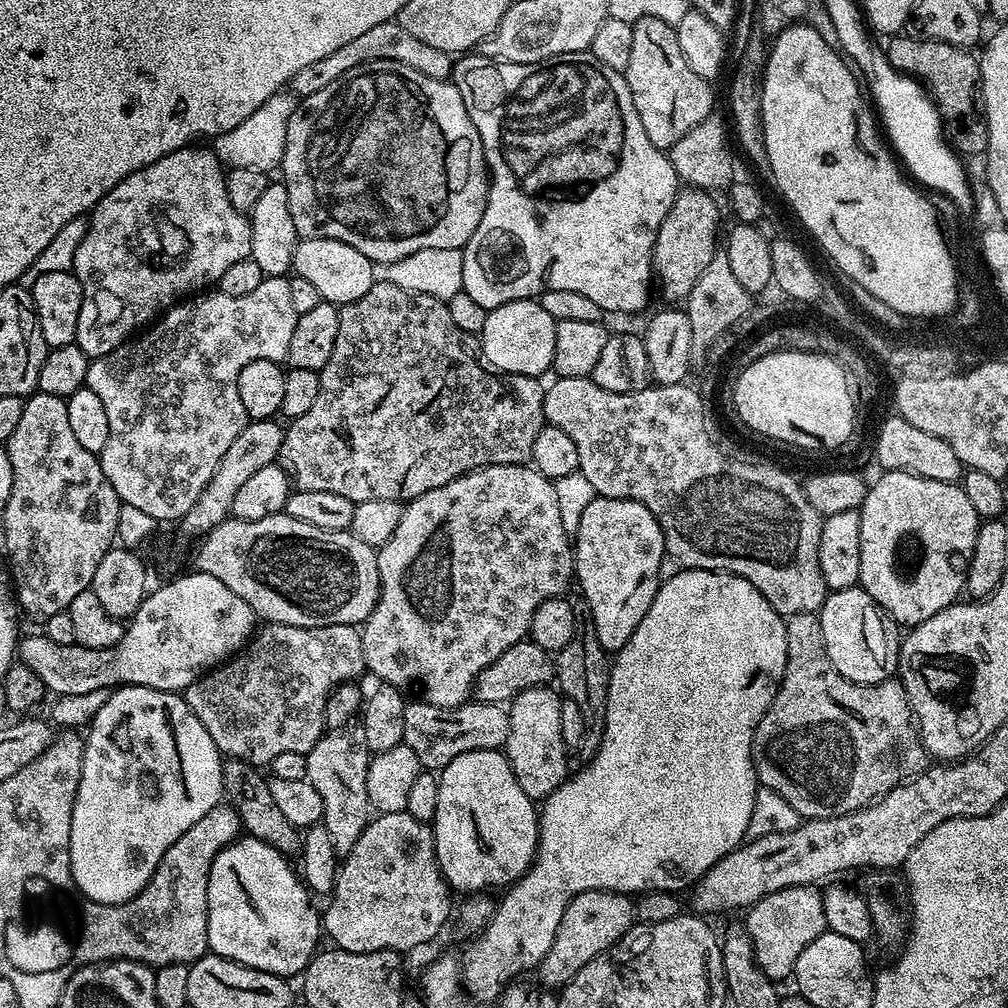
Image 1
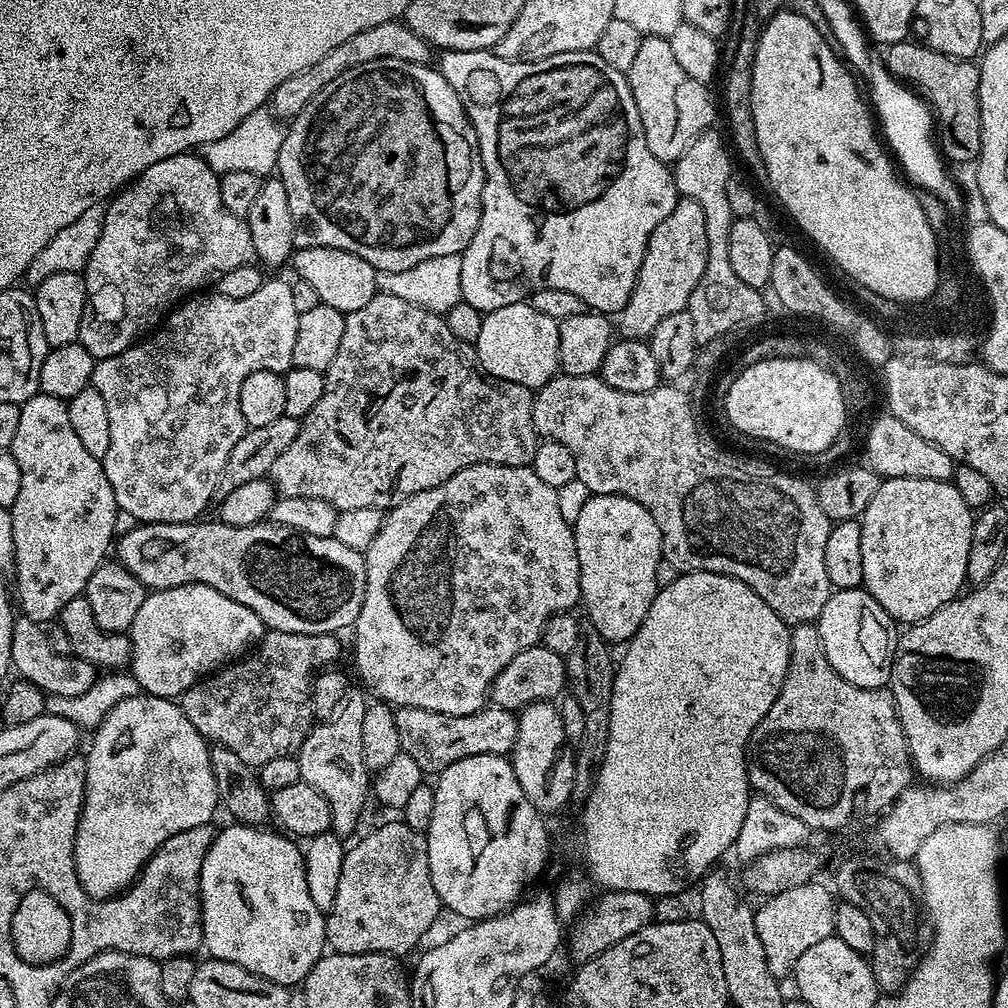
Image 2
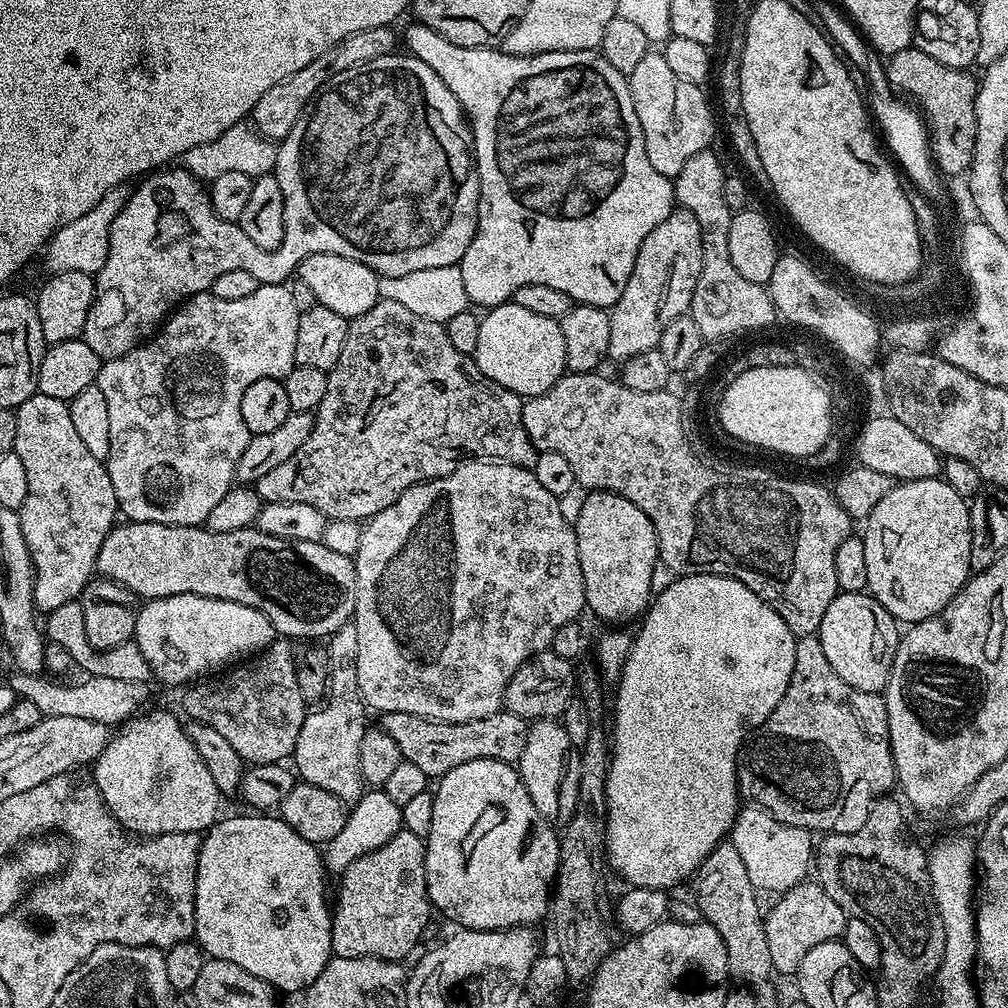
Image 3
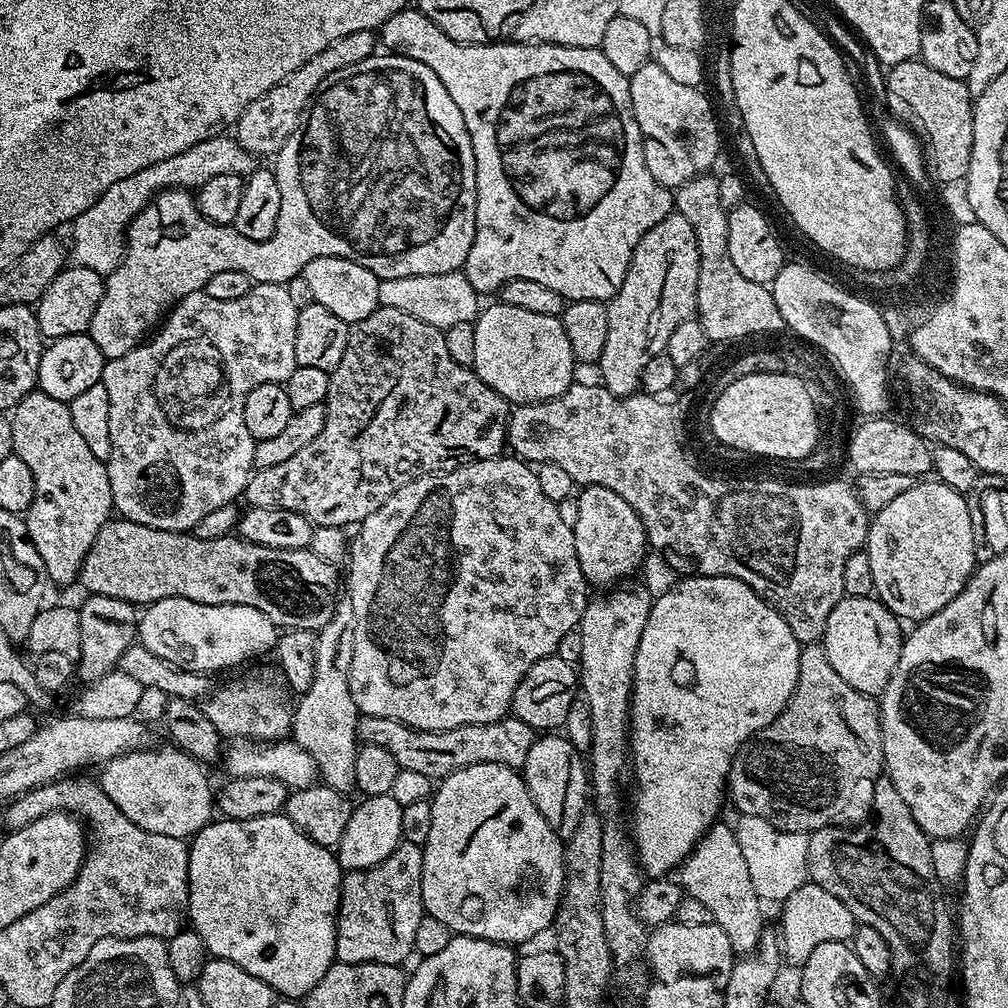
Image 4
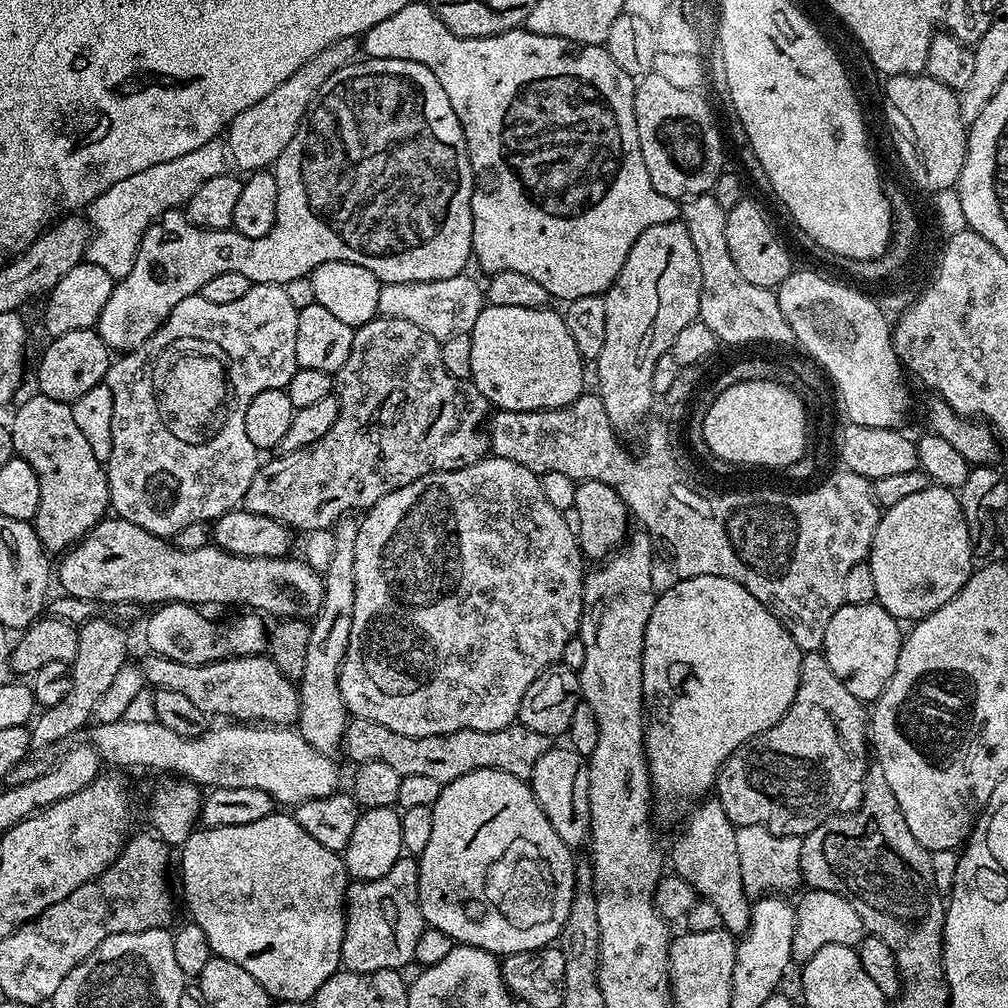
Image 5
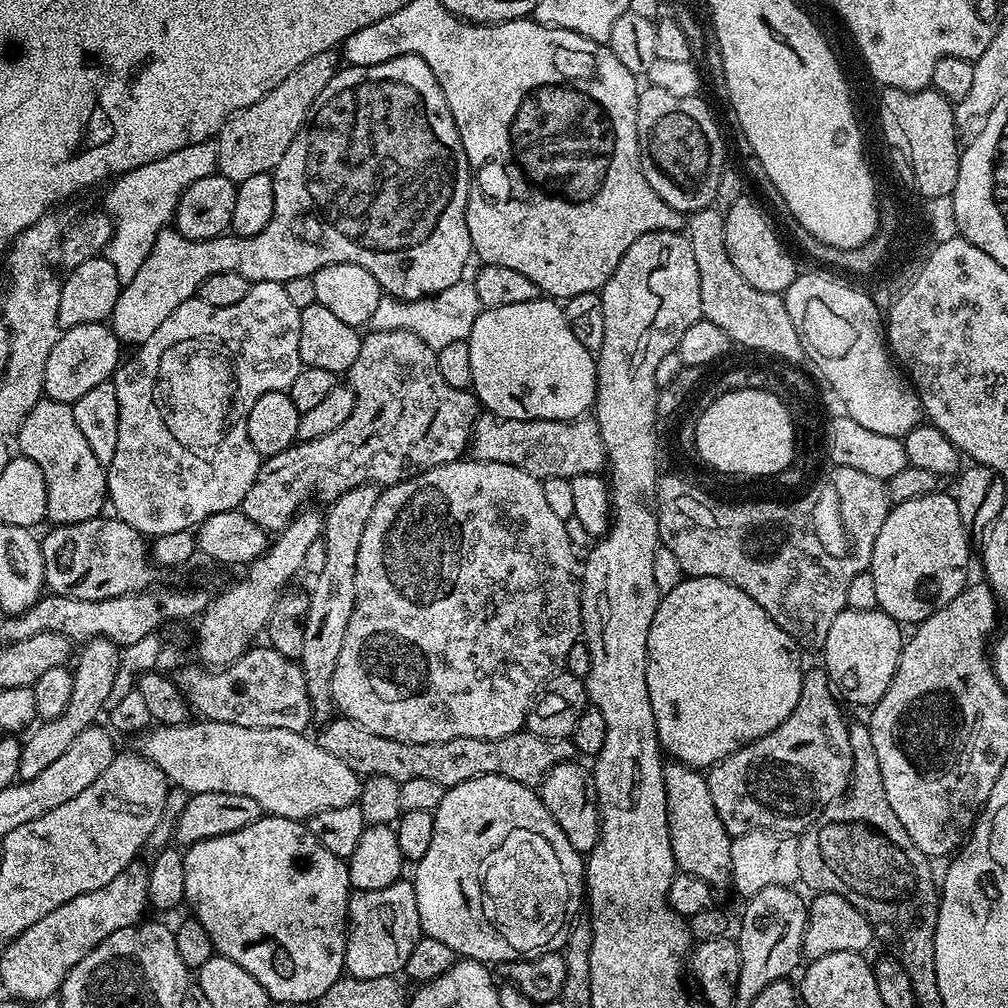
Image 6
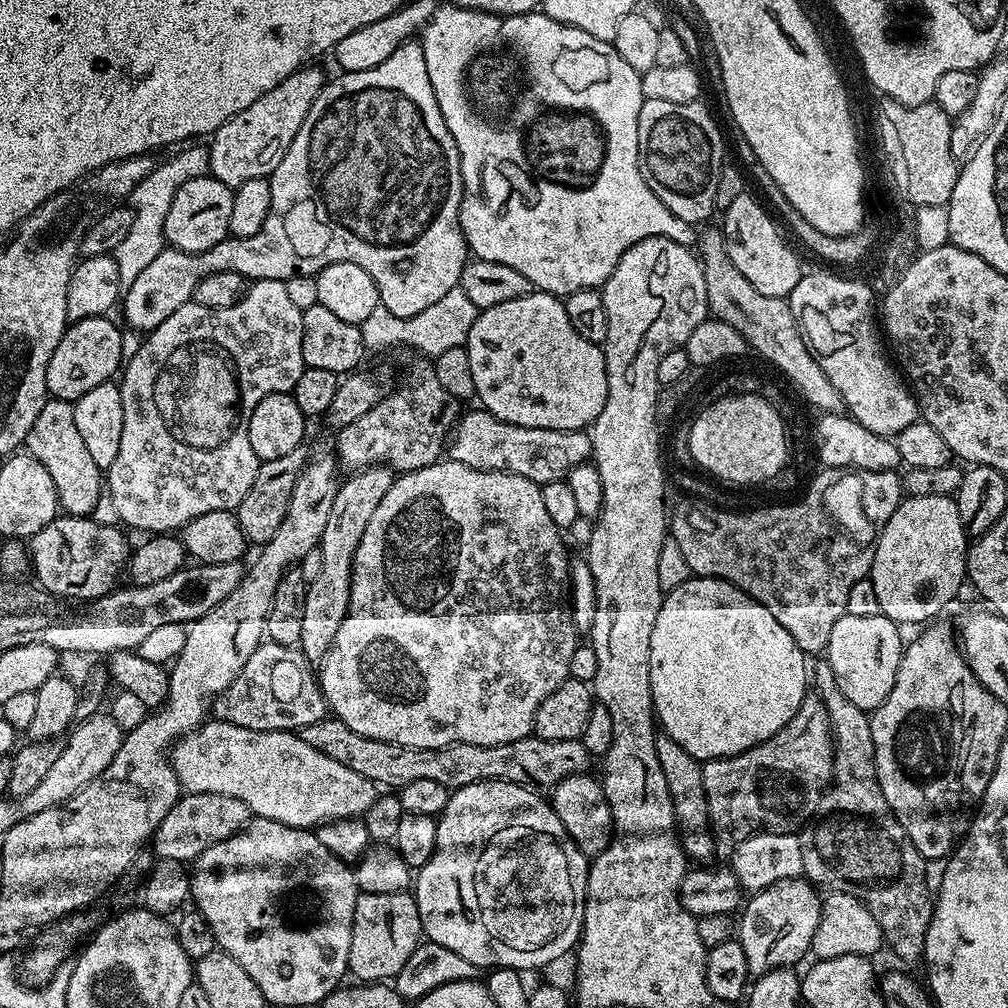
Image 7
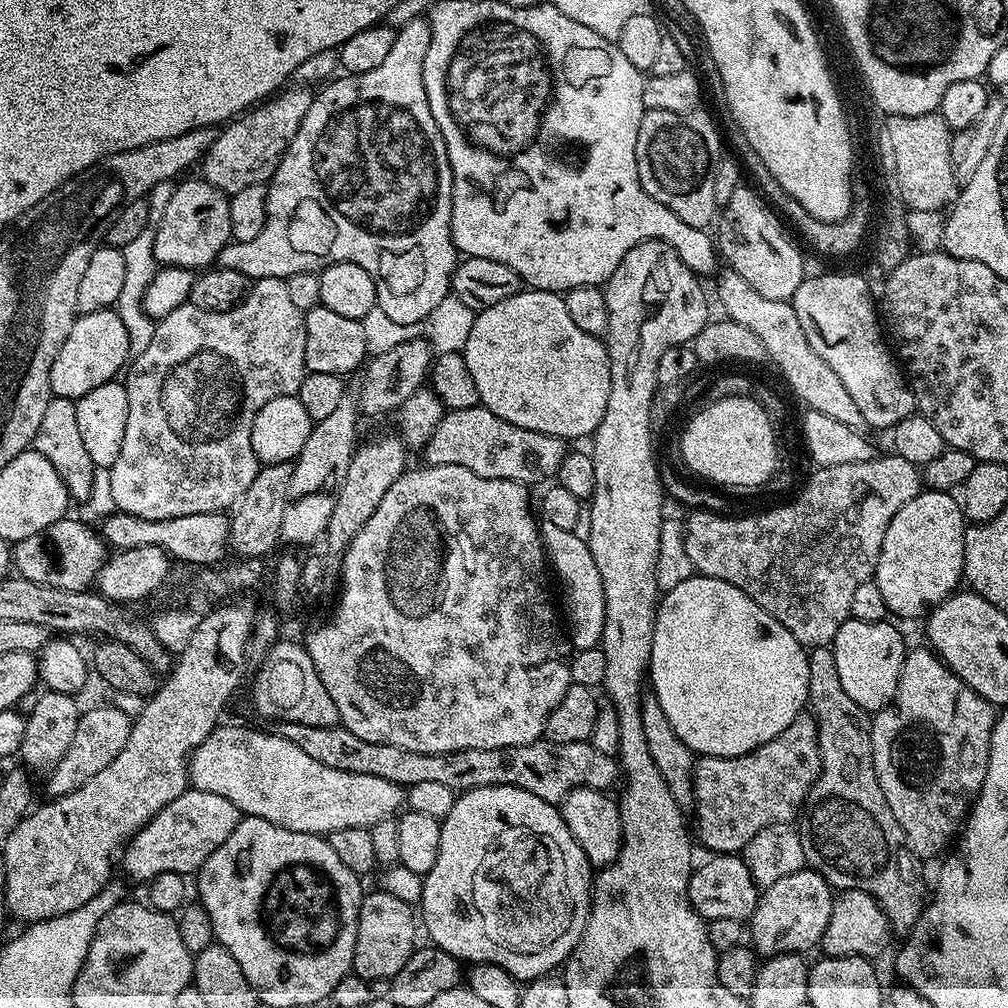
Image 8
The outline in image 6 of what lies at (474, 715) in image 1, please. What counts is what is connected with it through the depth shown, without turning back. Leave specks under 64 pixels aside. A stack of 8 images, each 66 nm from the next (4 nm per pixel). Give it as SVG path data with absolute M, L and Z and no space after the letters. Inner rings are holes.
M336 718L328 726L328 732L318 736L318 743L326 750L330 750L330 754L334 754L334 758L339 758L345 766L350 766L350 770L354 770L357 776L361 778L385 776L397 781L426 778L438 782L443 788L452 788L455 784L461 784L470 778L479 776L501 776L535 789L550 769L559 764L569 763L577 755L576 747L571 739L551 740L527 730L506 734L506 738L450 738L450 742L411 744L410 742L394 742L394 738L382 738L382 734L370 734L370 730L358 726L358 722L353 720Z

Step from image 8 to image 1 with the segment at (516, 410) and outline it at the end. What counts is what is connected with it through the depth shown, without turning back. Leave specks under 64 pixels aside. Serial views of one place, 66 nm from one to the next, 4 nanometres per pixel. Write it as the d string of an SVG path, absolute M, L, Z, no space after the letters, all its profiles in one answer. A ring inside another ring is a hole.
M536 298L506 302L502 306L491 309L486 318L486 326L482 326L482 330L478 334L478 348L482 353L483 363L489 369L505 376L518 374L519 376L543 377L543 372L547 373L554 362L556 322L557 320L550 318L550 314L546 314L546 310L542 310L539 299Z

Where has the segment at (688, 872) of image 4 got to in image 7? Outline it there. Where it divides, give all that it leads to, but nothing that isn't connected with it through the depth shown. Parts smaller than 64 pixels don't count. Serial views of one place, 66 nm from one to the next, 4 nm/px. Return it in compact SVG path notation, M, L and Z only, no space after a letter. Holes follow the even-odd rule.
M660 734L656 737L658 763L662 766L662 775L666 777L666 787L670 789L670 802L674 806L676 831L680 834L680 845L684 854L692 862L708 862L718 849L718 841L708 823L708 807L706 806L706 786L702 782L702 764L686 754L674 738Z

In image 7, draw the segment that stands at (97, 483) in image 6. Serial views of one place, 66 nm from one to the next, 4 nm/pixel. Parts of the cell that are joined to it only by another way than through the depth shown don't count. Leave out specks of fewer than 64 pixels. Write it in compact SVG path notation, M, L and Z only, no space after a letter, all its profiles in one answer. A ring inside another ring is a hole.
M49 399L42 406L42 414L30 426L30 434L26 441L27 455L38 458L42 466L46 466L54 488L58 490L58 502L61 509L70 516L91 517L92 512L100 504L102 496L102 469L94 466L94 458L86 451L82 443L78 426L74 422L74 410L71 400Z

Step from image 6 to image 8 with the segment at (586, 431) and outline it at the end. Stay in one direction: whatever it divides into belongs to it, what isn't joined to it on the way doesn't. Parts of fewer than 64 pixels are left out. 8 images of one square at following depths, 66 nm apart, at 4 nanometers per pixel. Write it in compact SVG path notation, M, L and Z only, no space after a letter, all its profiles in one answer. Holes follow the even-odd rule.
M483 406L445 411L422 449L428 464L466 466L466 470L474 470L482 478L502 478L525 486L533 486L539 480L551 481L559 473L565 454L565 441L514 426L514 422L498 418L498 414Z

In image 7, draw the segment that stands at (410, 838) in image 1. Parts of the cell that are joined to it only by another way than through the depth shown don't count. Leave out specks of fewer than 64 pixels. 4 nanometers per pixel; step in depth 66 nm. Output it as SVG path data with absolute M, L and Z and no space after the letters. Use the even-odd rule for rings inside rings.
M402 891L398 893L386 893L386 894L372 894L360 892L356 897L356 905L354 906L354 926L352 927L352 933L350 934L350 958L348 959L348 972L351 975L356 975L355 978L360 982L388 982L399 974L402 970L402 966L405 965L407 958L410 954L413 954L416 947L422 941L422 922L420 921L420 915L418 914L418 906L416 905L415 895L411 891Z

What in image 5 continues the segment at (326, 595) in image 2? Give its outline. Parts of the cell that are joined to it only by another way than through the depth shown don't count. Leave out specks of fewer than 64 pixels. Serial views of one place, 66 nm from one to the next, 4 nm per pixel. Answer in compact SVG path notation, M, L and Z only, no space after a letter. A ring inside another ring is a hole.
M105 518L59 557L60 584L64 587L61 588L63 595L91 600L97 605L245 604L248 607L245 609L255 610L265 617L276 616L272 618L311 621L320 612L324 597L324 582L321 573L311 568L303 558L292 559L288 556L246 558L238 554L230 554L216 547L212 542L196 550L182 550L165 537L156 536L150 530L142 530L142 526L134 526L134 522Z

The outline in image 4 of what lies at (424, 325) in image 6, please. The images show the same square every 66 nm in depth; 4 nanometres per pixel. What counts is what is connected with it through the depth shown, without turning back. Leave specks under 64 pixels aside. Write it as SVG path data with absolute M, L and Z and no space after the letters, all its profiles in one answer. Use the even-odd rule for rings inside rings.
M463 271L381 280L378 298L380 307L406 310L406 314L414 314L414 318L422 318L422 322L430 322L430 326L441 330L458 322L475 321L482 308L481 297L474 290L474 286L470 286Z

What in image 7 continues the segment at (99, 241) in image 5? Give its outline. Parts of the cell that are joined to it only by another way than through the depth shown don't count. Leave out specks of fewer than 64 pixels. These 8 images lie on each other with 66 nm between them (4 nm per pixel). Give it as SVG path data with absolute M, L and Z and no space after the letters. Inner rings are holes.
M196 142L191 146L181 147L177 152L180 153L170 157L165 164L157 163L152 172L146 174L146 178L142 178L138 186L134 186L130 197L134 226L130 226L130 234L126 234L122 246L118 246L114 253L121 289L127 290L134 278L138 278L138 274L142 274L142 270L146 270L146 266L150 266L150 262L154 262L154 258L158 258L158 254L166 247L164 223L166 214L170 211L170 202L174 202L174 194L178 194L178 186L182 186L182 182L190 182L190 178L209 175L208 150L203 143Z

